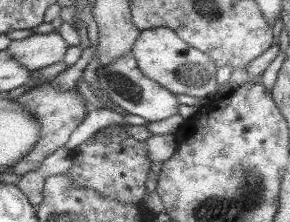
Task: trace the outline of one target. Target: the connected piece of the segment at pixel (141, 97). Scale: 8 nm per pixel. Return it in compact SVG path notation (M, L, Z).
M130 53L117 57L108 65L96 68L96 77L98 77L99 89L112 100L115 105L123 109L126 114L137 115L147 123L152 121L162 121L166 117L172 117L178 111L178 101L174 94L158 85L155 81L144 77L135 59Z

